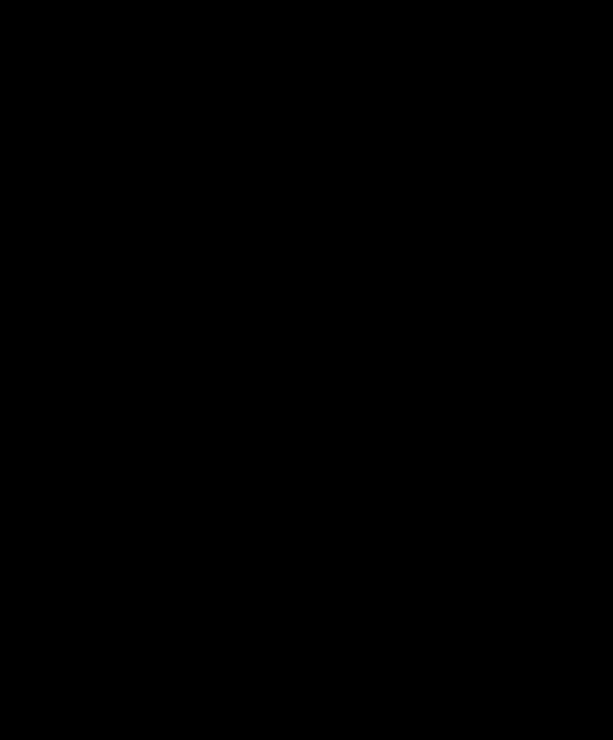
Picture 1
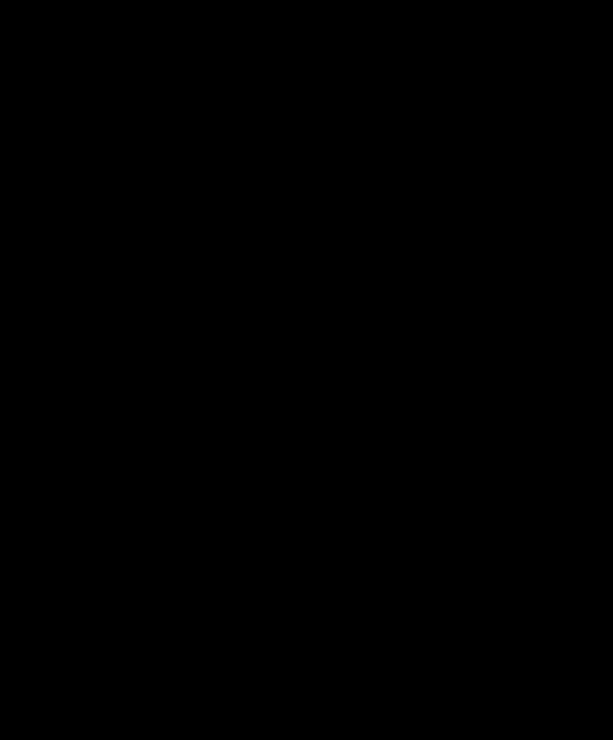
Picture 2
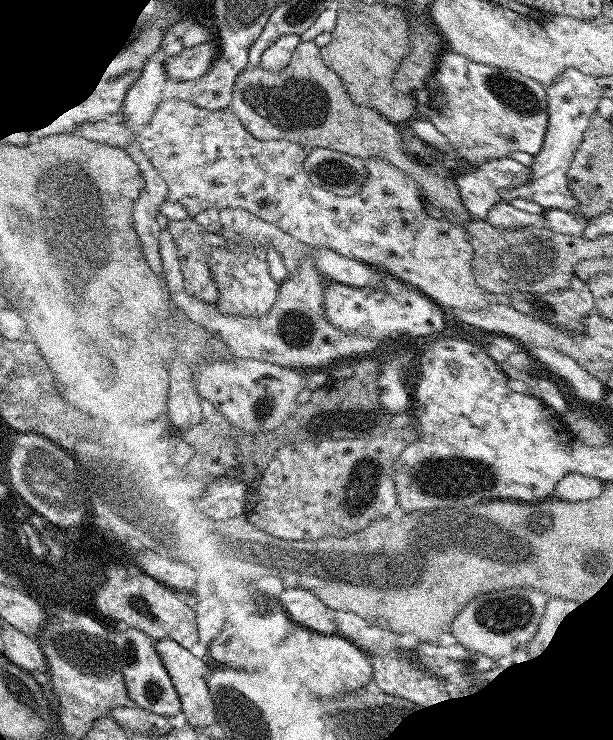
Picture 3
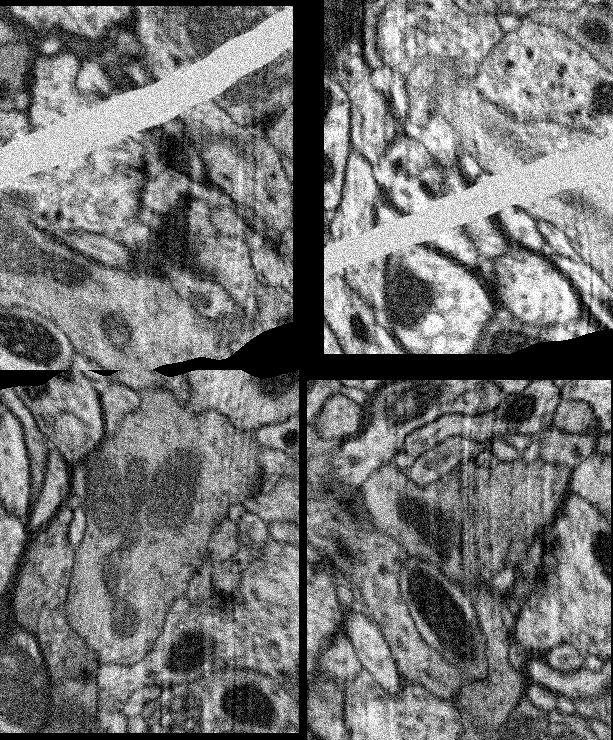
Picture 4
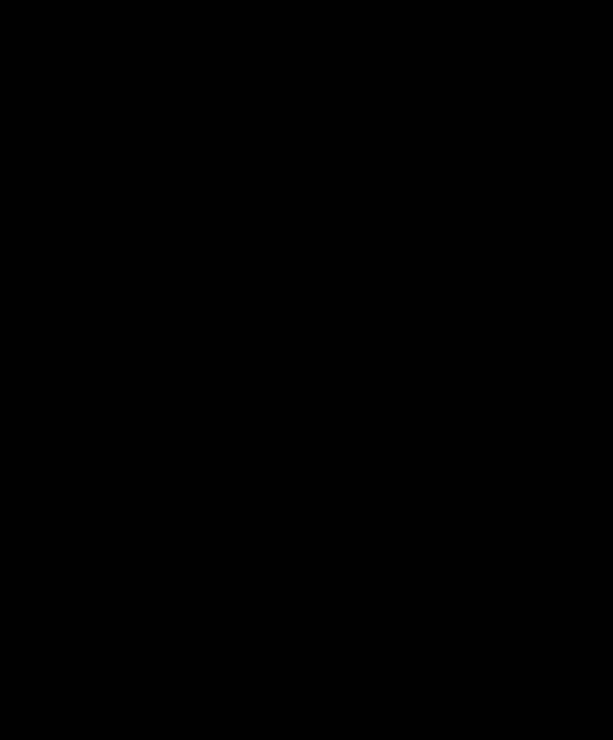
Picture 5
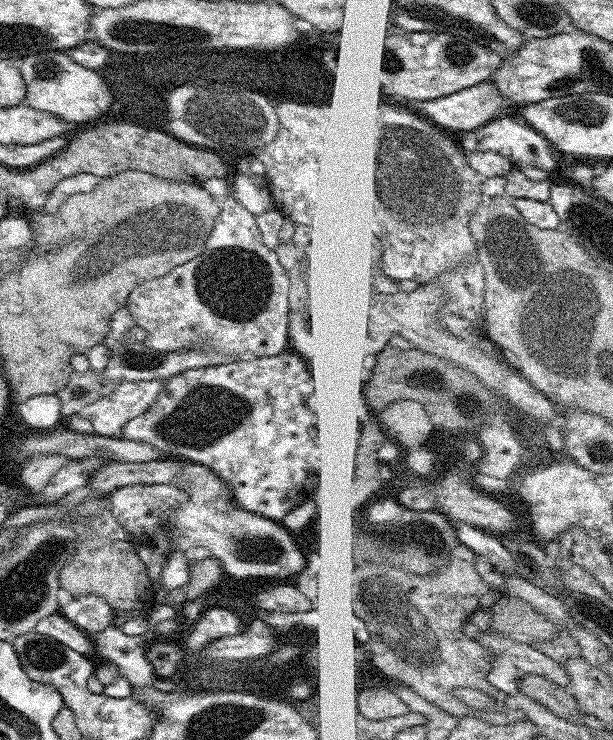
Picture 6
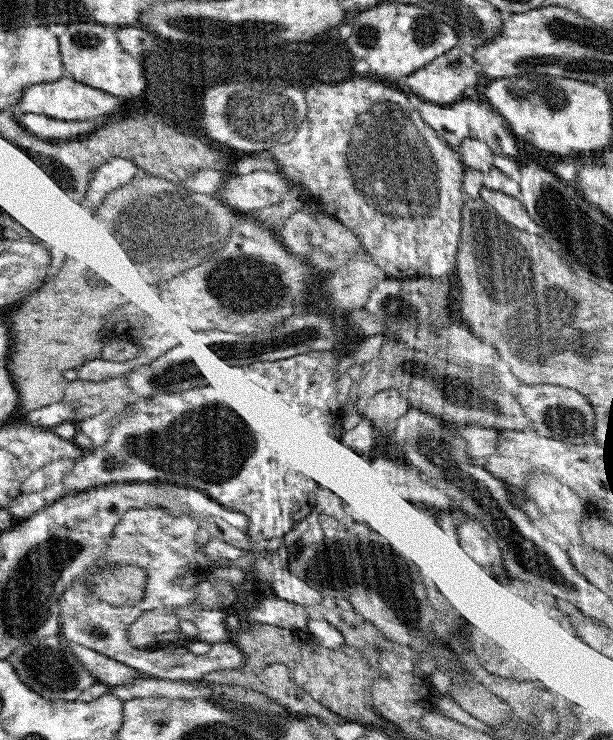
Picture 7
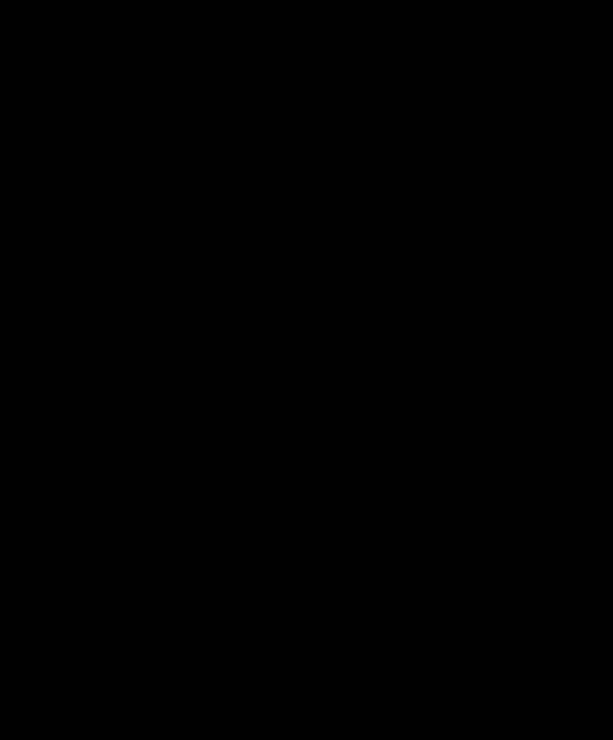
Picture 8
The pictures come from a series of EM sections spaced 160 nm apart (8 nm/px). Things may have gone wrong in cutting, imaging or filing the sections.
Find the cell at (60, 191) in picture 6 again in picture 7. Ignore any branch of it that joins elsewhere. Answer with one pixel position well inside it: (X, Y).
(120, 172)

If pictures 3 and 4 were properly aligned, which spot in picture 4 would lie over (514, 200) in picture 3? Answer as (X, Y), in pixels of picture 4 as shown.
(564, 689)

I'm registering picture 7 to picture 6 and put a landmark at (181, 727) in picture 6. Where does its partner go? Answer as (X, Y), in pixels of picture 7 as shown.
(203, 734)

